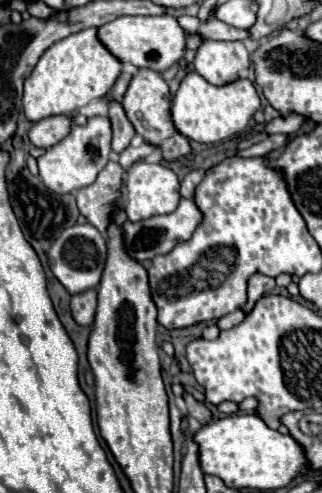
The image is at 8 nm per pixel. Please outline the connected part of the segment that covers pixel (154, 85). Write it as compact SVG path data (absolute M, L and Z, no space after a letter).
M148 68L138 70L138 74L134 74L128 92L122 100L122 106L126 110L128 120L132 122L136 134L140 134L150 146L156 146L162 152L162 158L166 162L174 162L174 160L188 160L192 158L194 150L190 146L190 140L186 136L182 136L176 126L170 120L170 90L168 84L164 82L164 78Z

